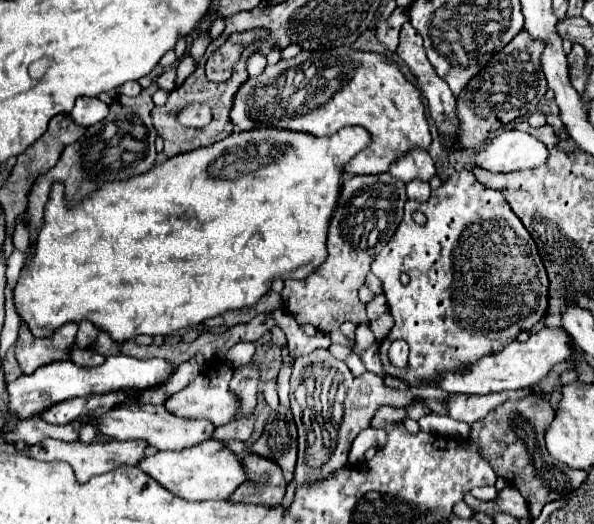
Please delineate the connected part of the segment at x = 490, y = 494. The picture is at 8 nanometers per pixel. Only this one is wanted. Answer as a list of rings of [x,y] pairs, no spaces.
[[[483,486],[483,488],[475,488],[475,490],[471,490],[471,494],[473,494],[477,500],[489,502],[489,500],[495,500],[497,490],[495,490],[495,486]]]

